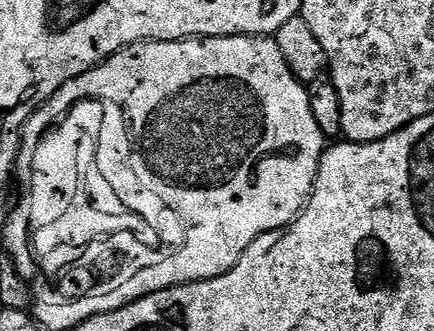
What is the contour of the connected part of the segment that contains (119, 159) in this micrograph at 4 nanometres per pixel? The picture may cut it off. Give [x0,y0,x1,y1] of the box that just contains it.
[20,35,326,285]

